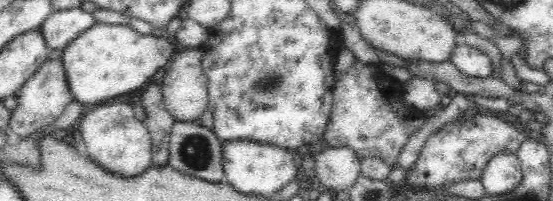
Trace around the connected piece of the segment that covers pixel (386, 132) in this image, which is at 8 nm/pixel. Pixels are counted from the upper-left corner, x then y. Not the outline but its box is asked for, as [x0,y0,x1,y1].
[324,58,430,170]

